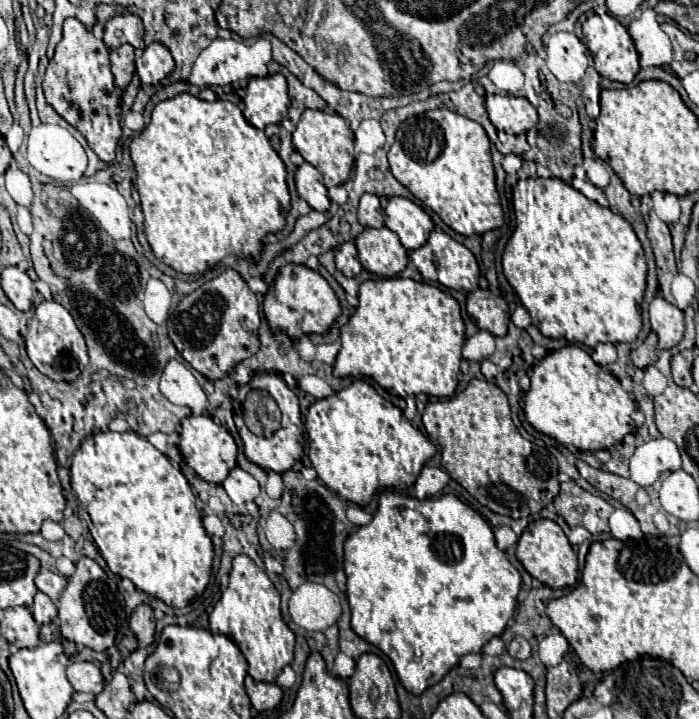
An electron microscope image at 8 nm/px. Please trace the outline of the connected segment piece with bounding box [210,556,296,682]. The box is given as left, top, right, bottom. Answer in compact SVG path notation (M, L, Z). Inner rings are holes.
M236 556L232 560L230 584L210 614L210 630L232 638L240 652L248 660L248 674L260 682L274 682L282 668L294 658L296 636L280 614L280 594L266 576L248 556Z

